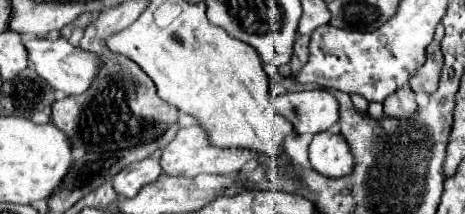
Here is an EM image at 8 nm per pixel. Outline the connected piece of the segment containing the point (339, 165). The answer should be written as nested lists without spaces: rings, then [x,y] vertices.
[[[318,133],[310,143],[310,165],[326,177],[344,177],[354,171],[354,155],[340,133]]]

